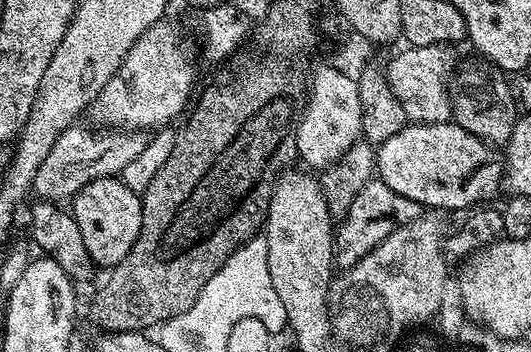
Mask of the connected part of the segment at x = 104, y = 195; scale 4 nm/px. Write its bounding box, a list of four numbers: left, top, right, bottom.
[71,178,141,265]

